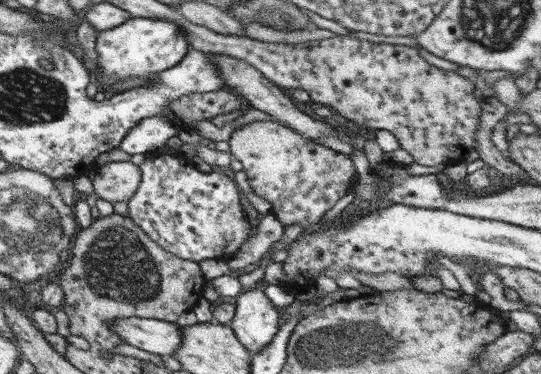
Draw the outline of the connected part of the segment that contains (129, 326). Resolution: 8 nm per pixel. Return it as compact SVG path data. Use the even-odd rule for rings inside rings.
M124 317L108 321L105 329L113 335L120 336L124 343L159 356L172 355L182 343L176 323L157 319Z

